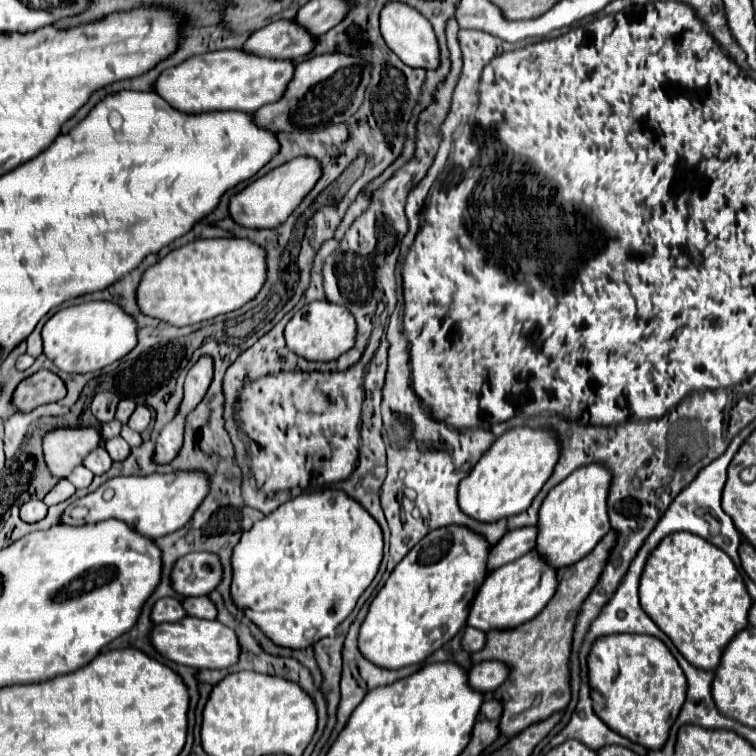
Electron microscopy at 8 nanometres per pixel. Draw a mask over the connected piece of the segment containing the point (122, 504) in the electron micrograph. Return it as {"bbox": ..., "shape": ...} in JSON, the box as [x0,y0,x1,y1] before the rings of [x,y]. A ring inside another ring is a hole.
{"bbox":[60,470,210,540],"shape":[[[178,470],[170,474],[148,474],[148,476],[118,476],[104,482],[98,490],[86,494],[84,498],[72,502],[60,522],[70,526],[94,524],[108,518],[124,520],[128,526],[140,534],[156,540],[170,532],[180,530],[192,514],[198,510],[200,502],[208,496],[210,480],[204,470]]]}

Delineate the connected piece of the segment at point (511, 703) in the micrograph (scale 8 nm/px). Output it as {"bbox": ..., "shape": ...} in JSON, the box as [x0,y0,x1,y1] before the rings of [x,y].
{"bbox":[472,530,616,746],"shape":[[[610,530],[610,534],[606,534],[580,562],[558,570],[560,584],[556,596],[536,618],[532,618],[532,622],[524,622],[524,626],[518,626],[516,630],[490,630],[484,650],[472,654],[472,662],[500,660],[512,668],[508,680],[496,690],[496,698],[504,704],[504,714],[500,718],[500,738],[494,746],[504,744],[530,724],[536,724],[568,706],[572,698],[570,654],[576,618],[584,598],[588,598],[592,586],[596,586],[596,578],[600,578],[600,570],[604,570],[604,562],[608,562],[612,546],[616,546],[616,530]]]}

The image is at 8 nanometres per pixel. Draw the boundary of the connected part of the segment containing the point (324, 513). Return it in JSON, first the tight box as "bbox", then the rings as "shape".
{"bbox":[232,488,384,648],"shape":[[[326,488],[312,494],[300,494],[288,500],[272,514],[264,516],[244,532],[232,554],[232,596],[238,608],[262,628],[262,632],[278,646],[306,648],[324,636],[330,636],[354,610],[358,598],[378,574],[384,556],[384,538],[380,524],[348,494]]]}

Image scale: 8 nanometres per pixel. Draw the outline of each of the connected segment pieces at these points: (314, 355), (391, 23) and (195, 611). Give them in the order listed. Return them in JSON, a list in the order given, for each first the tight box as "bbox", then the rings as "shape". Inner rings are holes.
[{"bbox":[284,300,356,362],"shape":[[[326,300],[310,302],[292,316],[292,320],[288,322],[284,330],[284,336],[286,336],[288,348],[294,354],[306,360],[330,362],[330,360],[340,358],[346,350],[350,350],[356,344],[356,320],[344,306],[338,306]]]},{"bbox":[380,2,440,70],"shape":[[[400,2],[386,4],[380,12],[380,30],[386,44],[392,48],[396,56],[400,56],[400,60],[406,66],[422,68],[422,70],[436,70],[440,66],[440,48],[438,48],[438,40],[432,30],[432,24],[414,8]]]},{"bbox":[182,596,218,620],"shape":[[[196,596],[196,598],[184,598],[182,600],[186,612],[196,618],[206,618],[206,620],[216,620],[218,608],[208,596]]]}]

